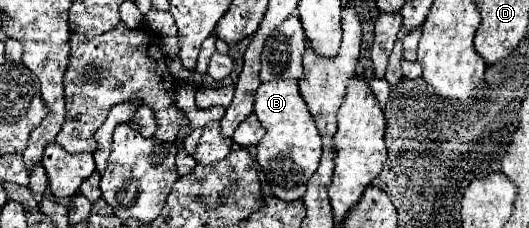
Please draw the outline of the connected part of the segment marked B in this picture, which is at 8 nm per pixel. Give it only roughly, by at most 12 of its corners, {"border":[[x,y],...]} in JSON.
{"border":[[298,81],[256,91],[256,145],[272,193],[302,199],[322,143]]}

